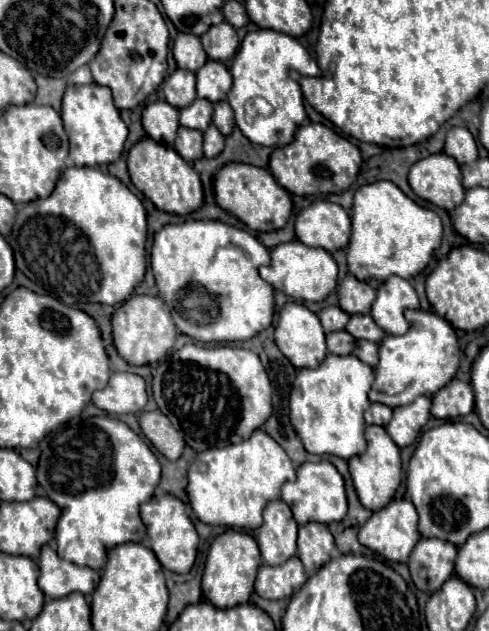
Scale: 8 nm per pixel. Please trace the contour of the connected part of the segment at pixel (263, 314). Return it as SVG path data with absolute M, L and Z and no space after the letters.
M184 221L166 225L154 235L150 249L152 271L158 293L168 305L176 327L196 341L246 341L270 327L274 317L274 289L258 275L258 267L268 263L270 251L246 229L222 221Z

